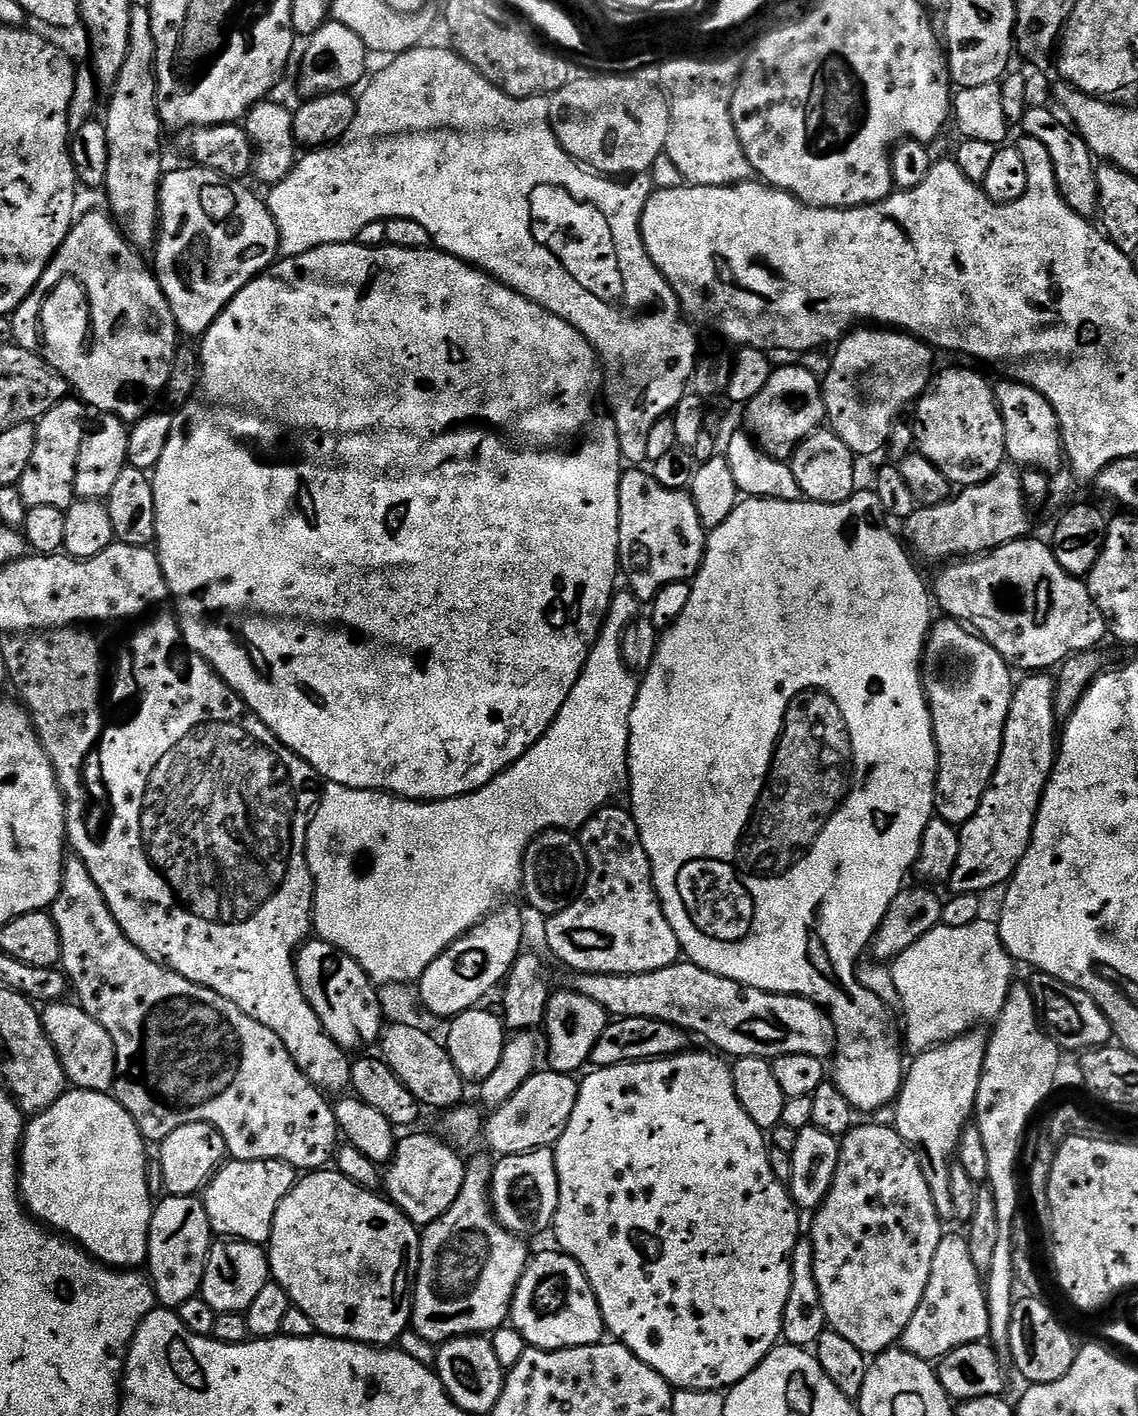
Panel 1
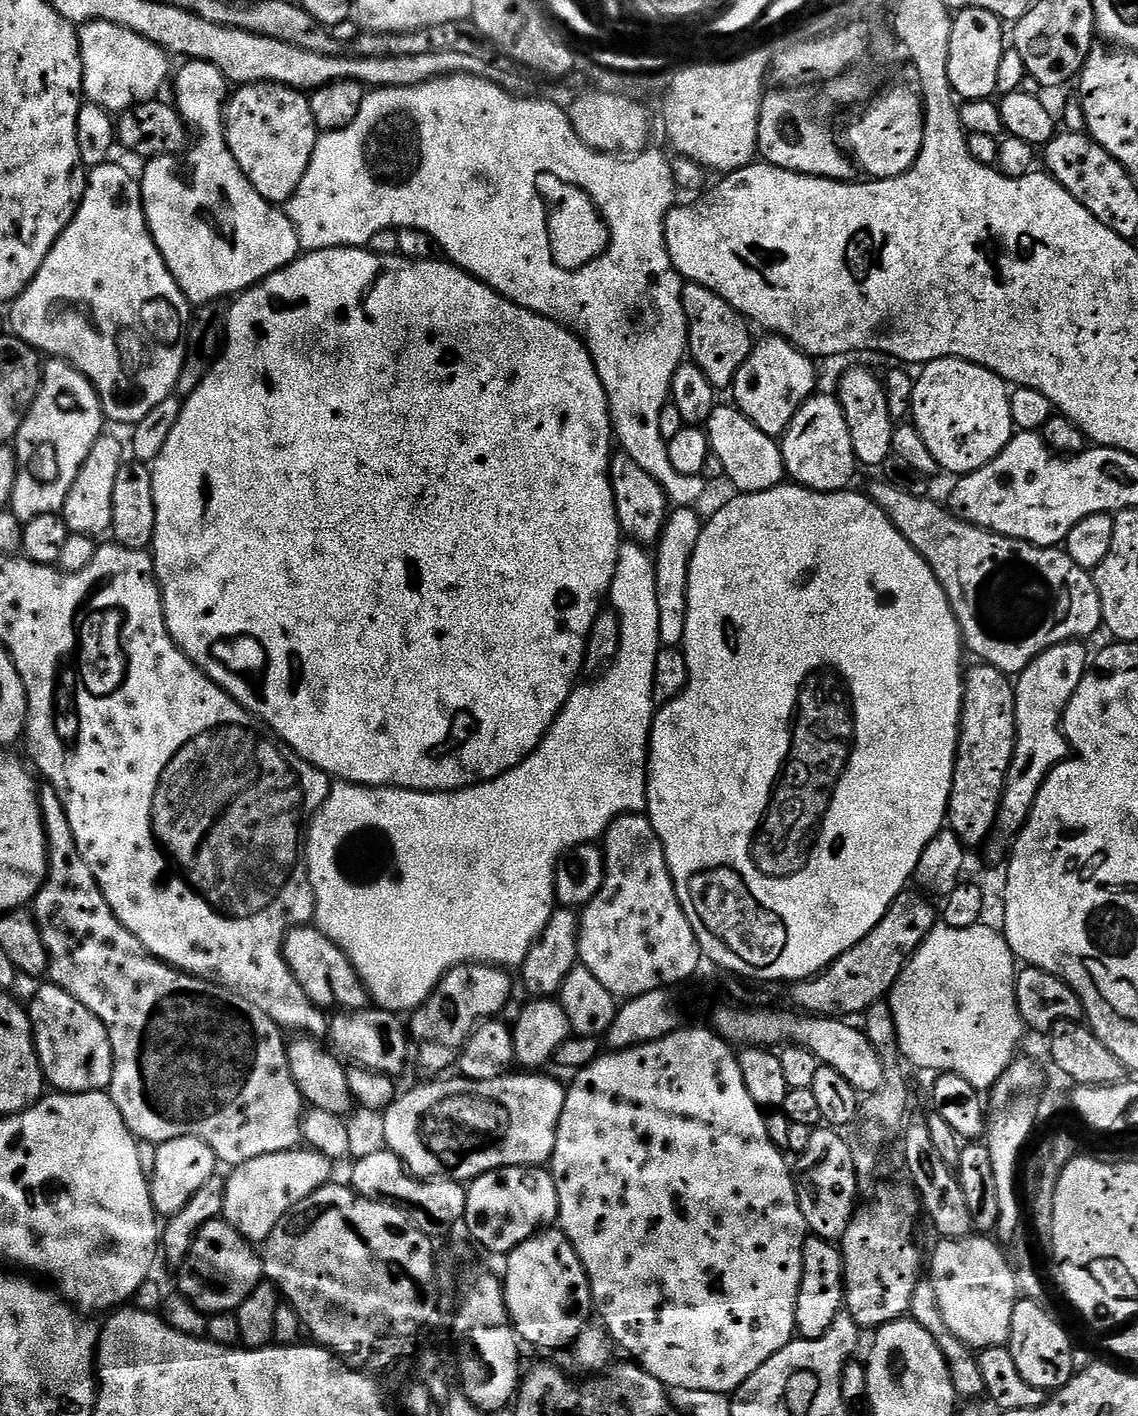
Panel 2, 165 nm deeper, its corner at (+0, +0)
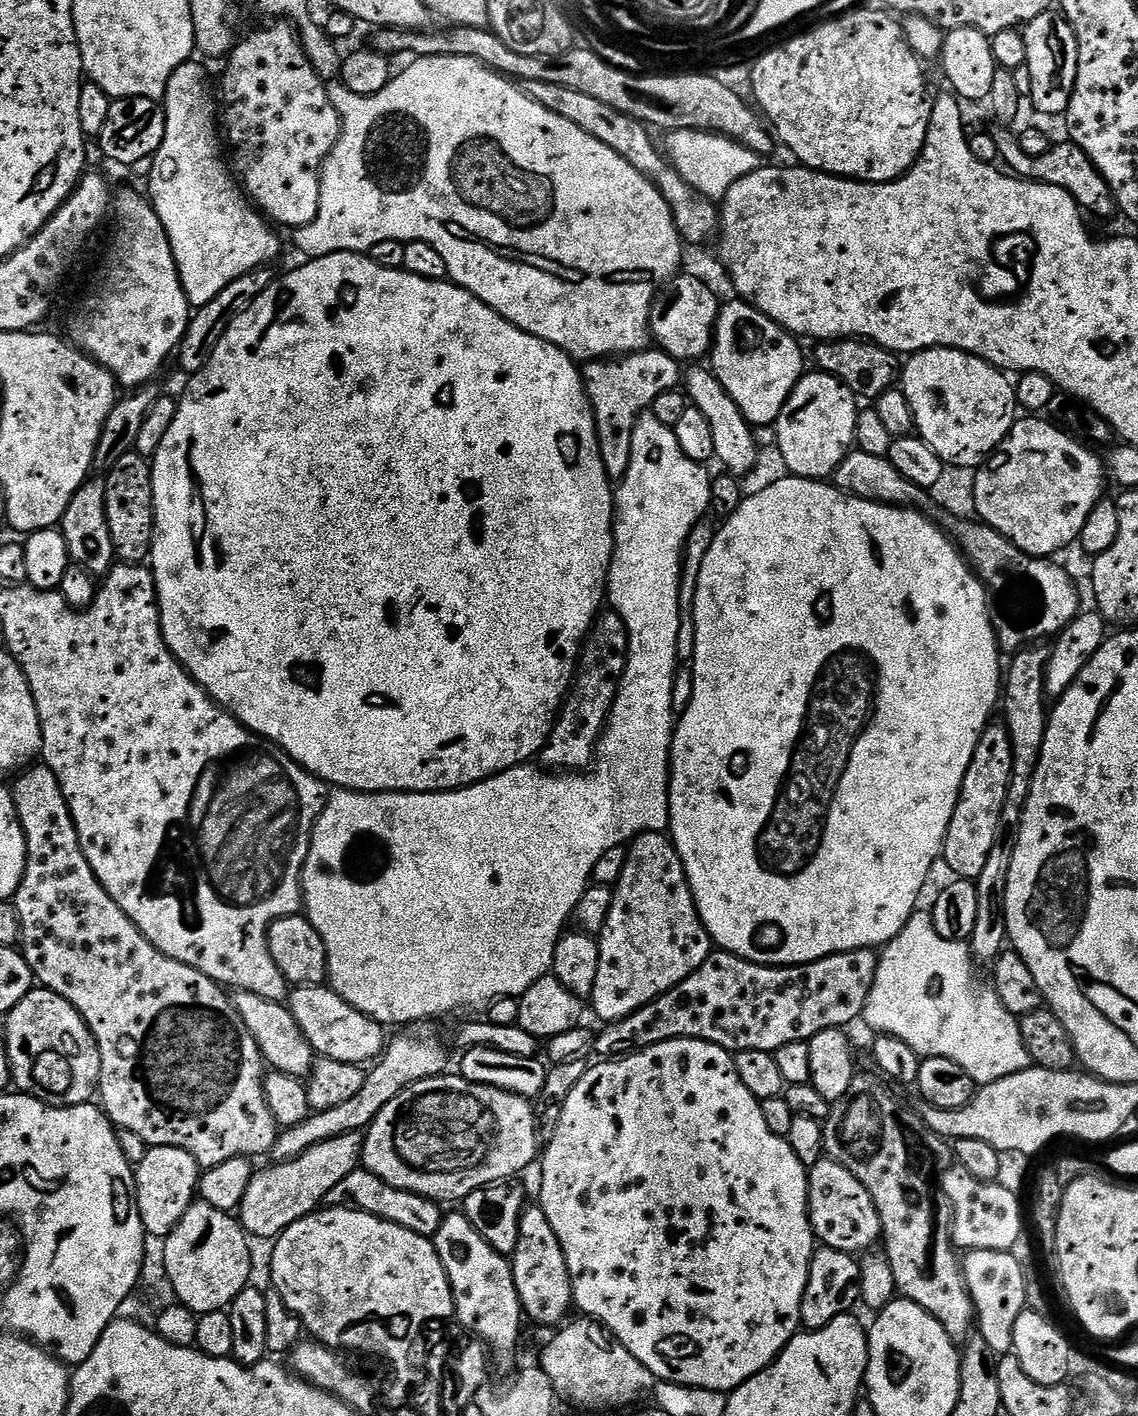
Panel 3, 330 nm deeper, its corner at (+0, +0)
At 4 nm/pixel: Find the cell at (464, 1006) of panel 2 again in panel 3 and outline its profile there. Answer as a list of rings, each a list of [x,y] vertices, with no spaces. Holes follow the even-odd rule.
[[[417,1022],[397,1031],[400,1033],[393,1040],[391,1037],[390,1043],[385,1047],[375,1065],[377,1068],[373,1072],[367,1073],[362,1090],[358,1090],[358,1094],[354,1094],[354,1098],[342,1102],[342,1106],[312,1112],[307,1119],[298,1122],[298,1126],[283,1129],[277,1135],[272,1147],[271,1159],[275,1163],[281,1164],[298,1158],[316,1144],[333,1140],[347,1132],[363,1133],[368,1125],[374,1122],[374,1118],[378,1118],[378,1114],[384,1109],[386,1102],[394,1102],[394,1098],[398,1098],[398,1094],[402,1094],[402,1090],[406,1090],[412,1084],[417,1084],[420,1080],[445,1075],[449,1071],[448,1048],[444,1045],[444,1040],[434,1025],[435,1023],[432,1022]]]

